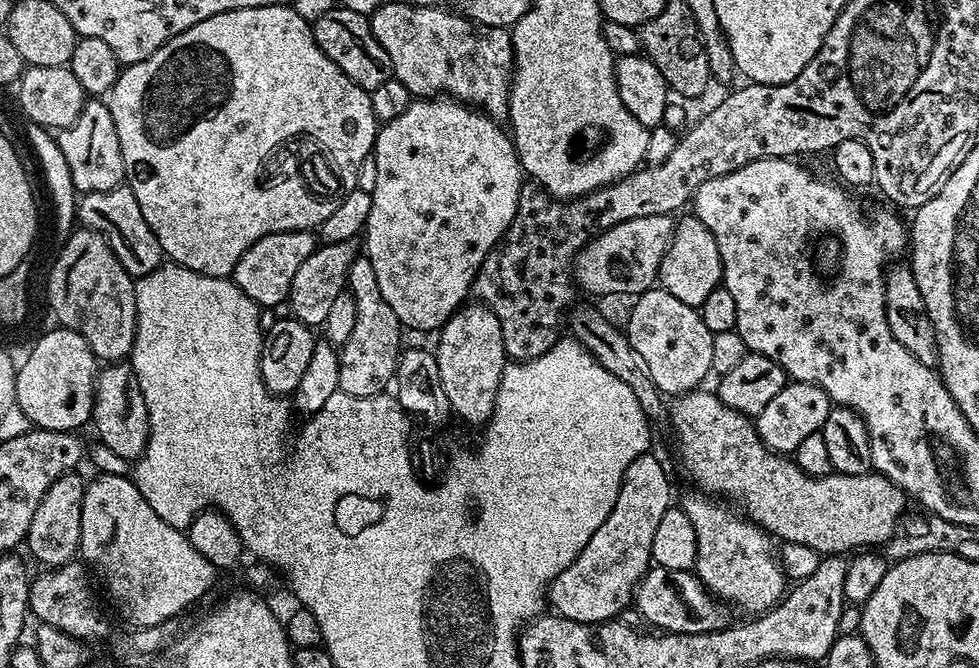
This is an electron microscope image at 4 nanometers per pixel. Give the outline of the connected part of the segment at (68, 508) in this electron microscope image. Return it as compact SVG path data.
M73 470L58 478L50 490L38 502L38 510L34 510L34 519L30 521L30 530L26 548L32 551L32 556L45 569L60 568L63 564L73 563L80 550L80 535L82 534L82 498L86 487L85 477L80 477L79 471Z

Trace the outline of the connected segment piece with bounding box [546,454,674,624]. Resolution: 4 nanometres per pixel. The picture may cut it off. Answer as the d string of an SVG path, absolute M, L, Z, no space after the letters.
M652 455L634 458L634 462L626 466L614 510L610 510L606 522L594 530L594 538L586 542L578 558L554 578L546 600L555 615L583 624L603 624L615 621L619 617L616 615L633 603L636 586L652 564L654 529L662 514L674 504L668 472L663 462Z

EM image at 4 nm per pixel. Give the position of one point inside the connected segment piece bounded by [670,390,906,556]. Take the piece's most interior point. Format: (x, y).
(720, 450)

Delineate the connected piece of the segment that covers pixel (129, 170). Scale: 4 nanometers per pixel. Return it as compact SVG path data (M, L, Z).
M277 2L274 6L258 6L257 8L243 8L242 10L219 12L218 14L214 14L214 18L206 18L202 22L198 22L194 26L182 30L182 34L170 38L158 50L154 50L154 54L150 54L150 58L146 58L137 64L127 65L114 82L112 91L106 97L106 103L110 114L114 118L114 126L118 129L118 146L122 146L122 162L124 163L126 184L127 187L131 188L134 198L138 198L138 206L142 206L142 218L146 218L150 230L154 230L154 238L158 238L165 257L171 263L181 264L183 268L188 268L191 272L206 274L207 276L231 277L232 272L242 258L242 254L246 254L246 250L250 250L250 246L254 246L254 242L258 242L258 238L266 238L266 234L306 232L319 229L320 225L326 222L326 218L329 218L330 214L333 214L334 210L337 210L339 204L343 202L344 196L348 192L357 189L358 181L356 179L360 176L360 167L363 166L364 159L367 156L369 159L373 155L376 147L378 123L375 118L374 109L371 106L369 93L362 86L350 82L350 78L346 78L346 74L342 74L342 70L338 70L338 66L334 66L334 62L330 62L330 58L326 58L326 54L322 54L318 42L314 42L311 23L306 18L300 17L292 6L289 6L287 3L284 5L284 2Z

